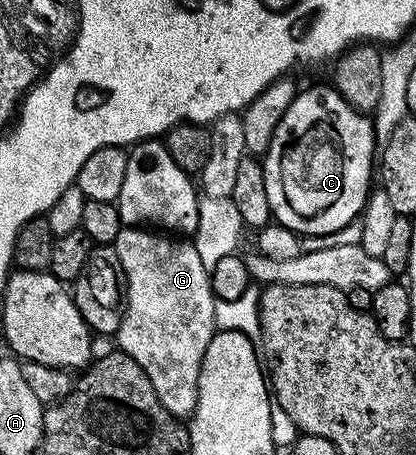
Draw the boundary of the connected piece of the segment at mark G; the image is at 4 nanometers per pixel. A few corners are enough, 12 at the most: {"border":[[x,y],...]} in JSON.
{"border":[[124,226],[118,351],[187,418],[217,329],[194,243]]}

